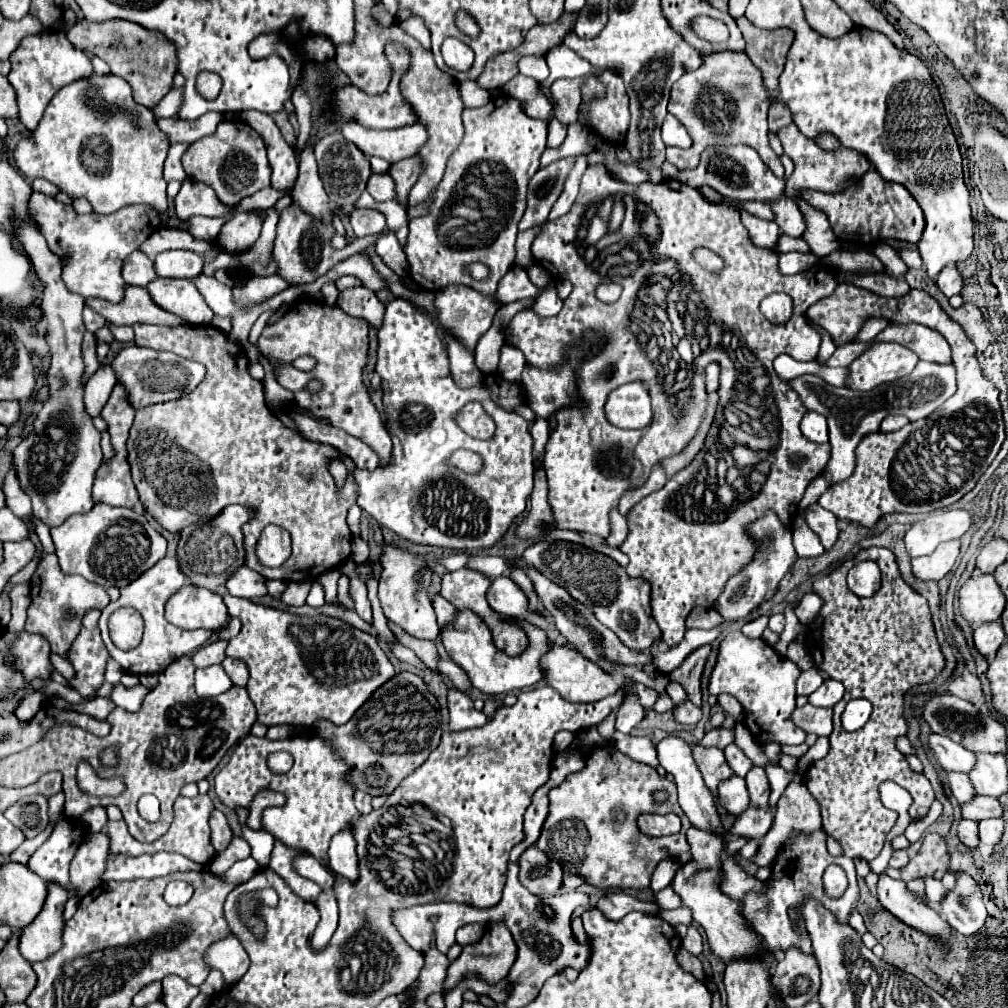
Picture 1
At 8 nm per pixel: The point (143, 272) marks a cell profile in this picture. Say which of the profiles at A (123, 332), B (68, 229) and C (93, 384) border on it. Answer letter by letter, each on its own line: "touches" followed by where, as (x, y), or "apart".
A: apart
B: touches (121, 267)
C: apart

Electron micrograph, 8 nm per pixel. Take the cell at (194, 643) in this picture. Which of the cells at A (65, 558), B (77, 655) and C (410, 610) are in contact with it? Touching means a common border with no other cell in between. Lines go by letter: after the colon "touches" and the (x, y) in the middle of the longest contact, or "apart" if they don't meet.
A: touches (143, 573)
B: touches (101, 635)
C: apart

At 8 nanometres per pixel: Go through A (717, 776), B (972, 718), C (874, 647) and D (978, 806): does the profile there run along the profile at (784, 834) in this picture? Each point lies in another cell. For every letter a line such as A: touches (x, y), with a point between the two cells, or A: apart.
A: apart
B: apart
C: touches (814, 799)
D: apart

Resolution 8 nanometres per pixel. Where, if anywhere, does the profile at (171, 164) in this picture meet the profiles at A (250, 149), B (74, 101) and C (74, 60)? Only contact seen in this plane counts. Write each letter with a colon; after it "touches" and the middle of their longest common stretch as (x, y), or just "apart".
A: touches (182, 164)
B: touches (163, 165)
C: apart

